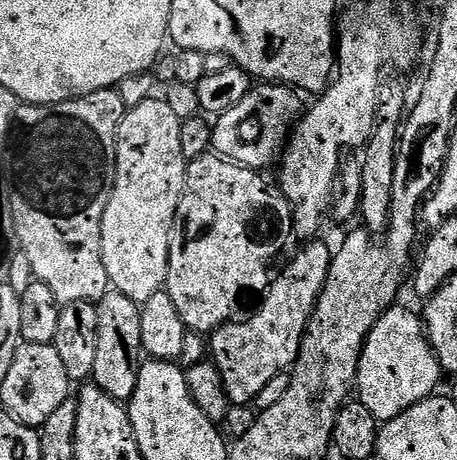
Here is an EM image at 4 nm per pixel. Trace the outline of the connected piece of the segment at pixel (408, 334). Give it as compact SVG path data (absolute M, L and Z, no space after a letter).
M393 305L368 330L354 380L359 403L378 421L387 421L433 394L439 388L440 375L440 362L428 344L421 320L406 308Z

